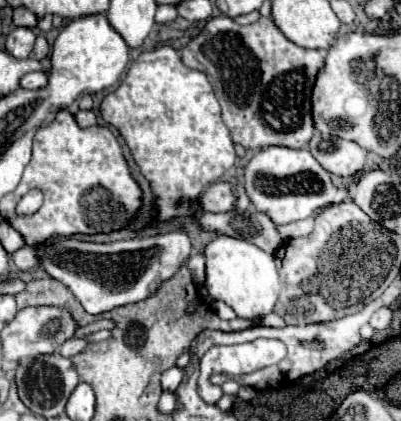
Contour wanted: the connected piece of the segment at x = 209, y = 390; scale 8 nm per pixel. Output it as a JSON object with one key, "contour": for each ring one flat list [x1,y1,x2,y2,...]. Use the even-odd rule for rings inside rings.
{"contour":[[209,379,199,381,199,395,205,403,217,403,223,397,223,389,219,385,213,385]]}

